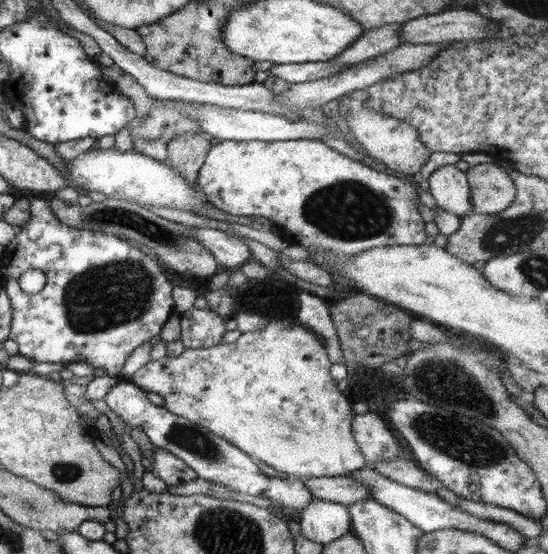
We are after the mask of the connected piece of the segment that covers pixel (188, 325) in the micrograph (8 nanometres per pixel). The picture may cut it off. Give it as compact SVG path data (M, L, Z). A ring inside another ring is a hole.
M191 308L180 314L180 341L186 348L198 349L222 343L225 335L225 317L207 309Z

